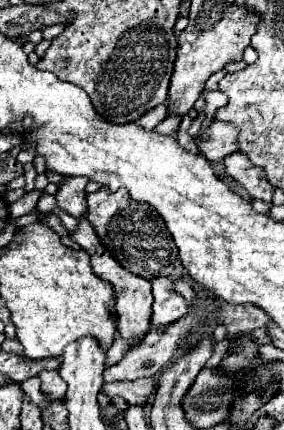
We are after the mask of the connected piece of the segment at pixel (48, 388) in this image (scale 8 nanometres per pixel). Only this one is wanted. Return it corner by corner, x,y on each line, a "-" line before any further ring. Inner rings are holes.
44,370
38,376
41,380
41,390
49,399
55,400
65,396
67,384
58,371

